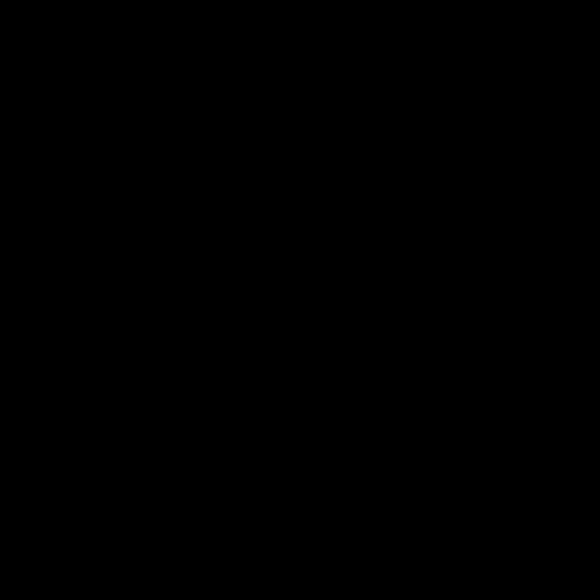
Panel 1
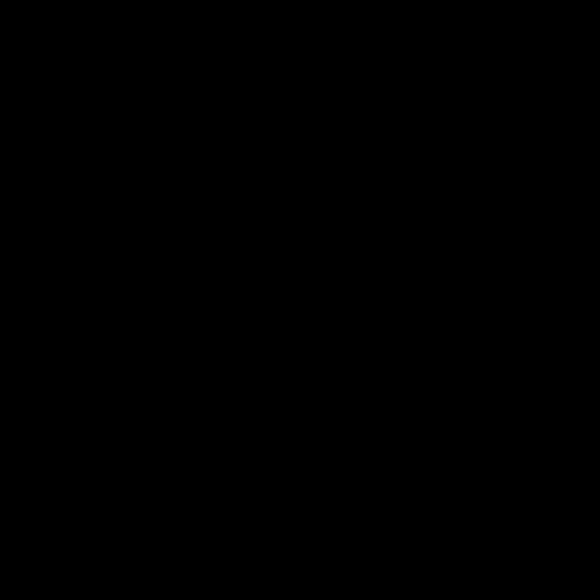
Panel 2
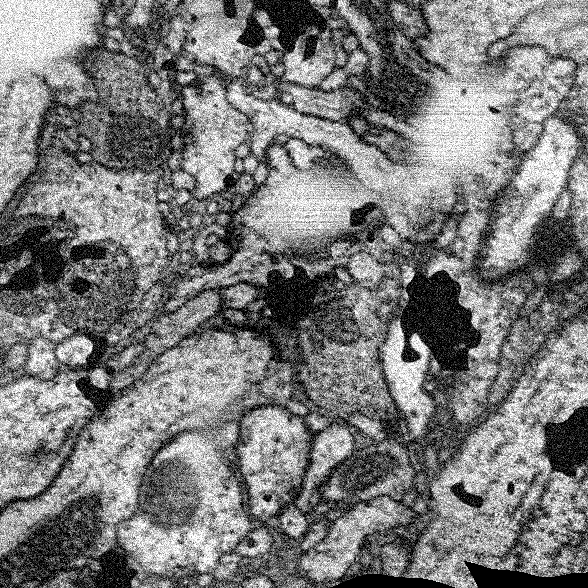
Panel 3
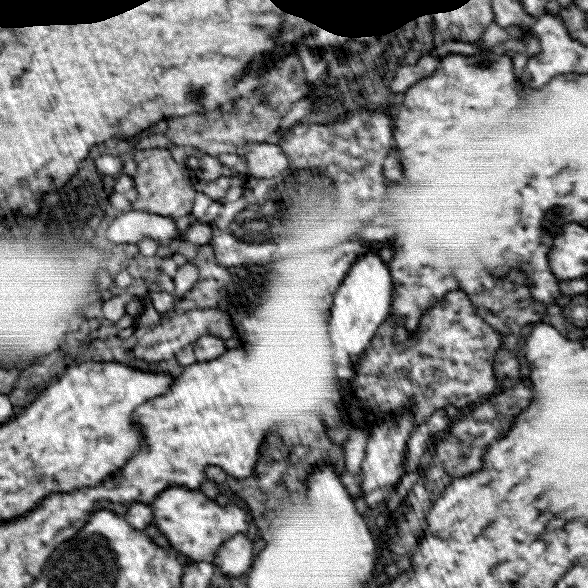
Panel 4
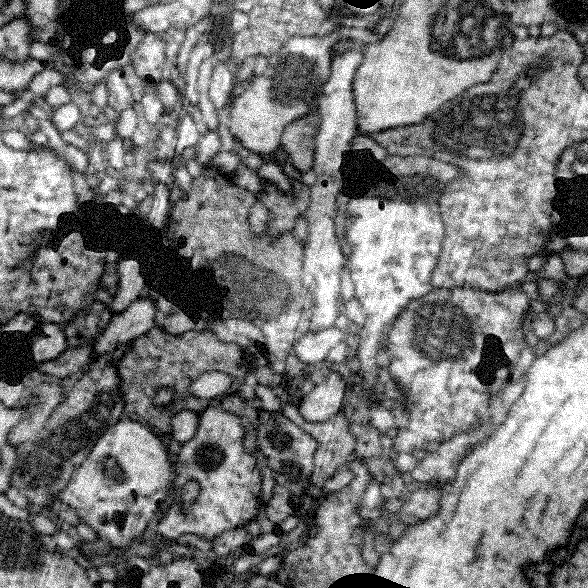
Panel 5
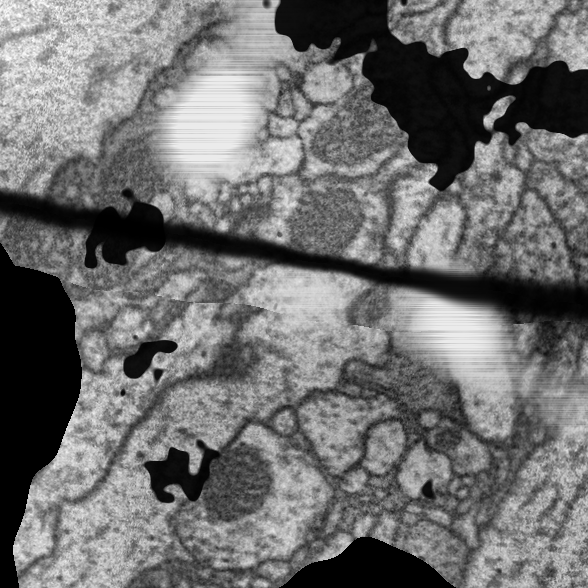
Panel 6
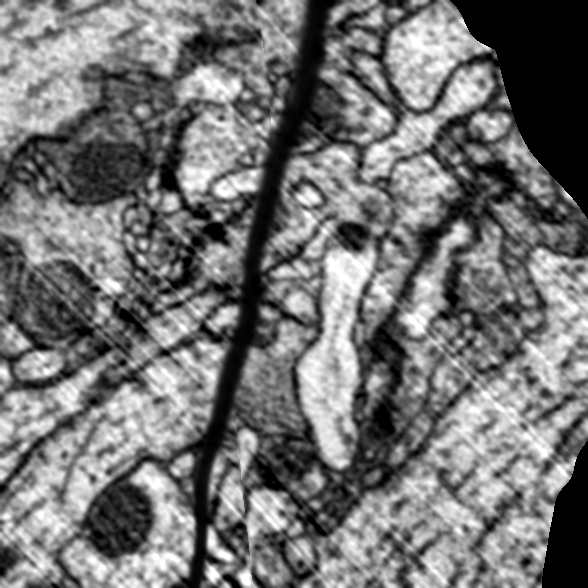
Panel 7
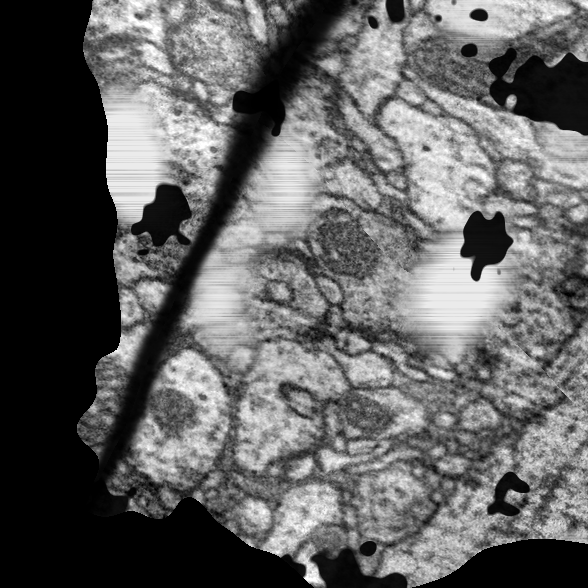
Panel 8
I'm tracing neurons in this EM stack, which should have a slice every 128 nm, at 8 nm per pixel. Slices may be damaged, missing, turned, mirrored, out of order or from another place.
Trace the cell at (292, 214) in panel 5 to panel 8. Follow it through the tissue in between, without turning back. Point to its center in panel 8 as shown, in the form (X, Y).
(348, 180)

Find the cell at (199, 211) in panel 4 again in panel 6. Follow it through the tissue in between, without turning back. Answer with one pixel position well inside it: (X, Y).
(278, 127)

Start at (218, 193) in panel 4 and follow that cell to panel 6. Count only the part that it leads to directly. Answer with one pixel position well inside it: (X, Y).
(286, 109)

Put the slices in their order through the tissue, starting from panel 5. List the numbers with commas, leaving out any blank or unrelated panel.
5, 8, 3, 7, 6, 4

